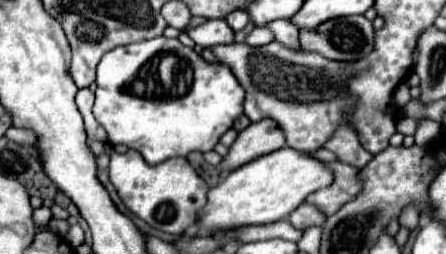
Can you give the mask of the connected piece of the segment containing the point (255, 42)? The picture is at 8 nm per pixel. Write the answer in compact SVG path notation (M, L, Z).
M253 28L253 32L247 36L247 44L249 46L261 46L261 44L269 44L273 40L271 30L267 28Z

